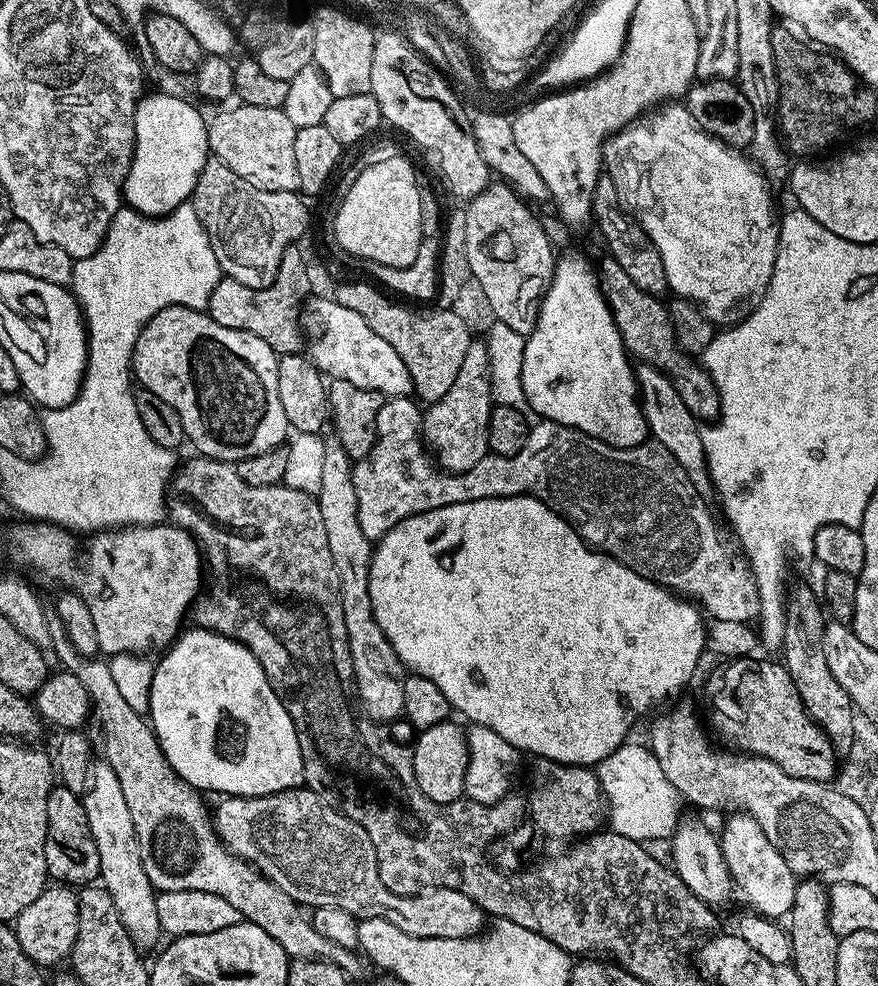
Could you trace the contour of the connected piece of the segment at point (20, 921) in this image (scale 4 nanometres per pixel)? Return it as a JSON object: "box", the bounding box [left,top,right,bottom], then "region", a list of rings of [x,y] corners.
{"box":[14,886,80,970],"region":[[[49,886],[44,889],[42,894],[38,894],[38,898],[34,898],[34,902],[30,902],[30,906],[26,906],[26,910],[22,910],[22,914],[18,914],[14,921],[16,929],[16,937],[18,943],[22,946],[26,958],[30,958],[39,964],[41,969],[49,970],[55,964],[60,964],[69,959],[72,954],[72,947],[78,938],[78,922],[80,921],[80,897],[71,887],[68,886]]]}

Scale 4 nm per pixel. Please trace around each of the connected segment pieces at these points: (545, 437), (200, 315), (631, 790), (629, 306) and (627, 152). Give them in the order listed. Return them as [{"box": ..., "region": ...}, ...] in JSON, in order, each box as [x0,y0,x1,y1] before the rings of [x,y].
[{"box":[352,396,760,624],"region":[[[412,396],[387,397],[384,405],[378,410],[378,418],[376,419],[376,445],[372,447],[370,454],[366,454],[366,458],[355,461],[352,466],[354,494],[358,502],[358,522],[362,526],[362,534],[366,534],[366,538],[370,541],[379,542],[391,528],[398,526],[398,522],[402,522],[414,514],[422,514],[426,510],[438,510],[442,506],[454,506],[458,502],[474,502],[482,498],[533,496],[541,500],[546,506],[553,508],[588,543],[589,548],[598,552],[604,552],[608,556],[613,556],[614,559],[625,564],[630,570],[642,574],[642,578],[653,580],[655,584],[660,584],[663,588],[669,588],[677,596],[682,596],[695,602],[712,620],[747,624],[755,621],[759,617],[760,598],[758,596],[758,586],[756,585],[755,578],[752,577],[752,570],[748,566],[747,559],[739,551],[736,551],[737,553],[732,552],[731,546],[724,541],[724,536],[720,533],[720,528],[716,525],[716,520],[712,517],[712,512],[708,509],[707,502],[704,501],[707,499],[701,493],[697,492],[696,487],[689,482],[686,478],[686,470],[682,470],[682,466],[678,466],[674,454],[670,454],[670,450],[666,450],[666,446],[662,446],[657,440],[649,438],[643,444],[639,444],[633,448],[615,448],[598,438],[590,438],[570,426],[556,424],[553,420],[541,419],[536,423],[540,424],[533,423],[529,427],[526,442],[522,446],[522,450],[518,450],[518,454],[514,454],[513,456],[494,456],[489,454],[482,458],[482,462],[478,462],[478,466],[470,466],[470,470],[454,473],[445,472],[443,468],[438,466],[437,461],[426,451],[426,445],[422,439],[421,405]]]},{"box":[131,304,289,462],"region":[[[171,304],[166,310],[158,310],[146,322],[142,334],[138,334],[131,369],[139,387],[158,394],[162,402],[178,410],[187,443],[192,443],[199,455],[235,462],[254,458],[254,454],[266,454],[266,450],[281,447],[289,439],[282,398],[278,398],[279,365],[278,354],[262,338],[254,338],[254,334],[242,330],[230,330],[230,326],[218,326],[207,311],[199,308]]]},{"box":[594,743,682,841],"region":[[[632,743],[621,744],[614,754],[607,756],[594,768],[604,791],[607,823],[611,831],[631,840],[667,841],[682,819],[682,801],[674,786],[670,786],[666,774],[662,774],[662,766],[658,766],[658,758],[654,758],[647,743]]]},{"box":[598,258,721,421],"region":[[[604,258],[604,261],[598,264],[598,277],[600,293],[610,306],[612,317],[618,326],[618,334],[629,357],[645,364],[653,364],[654,367],[667,373],[682,397],[682,402],[686,402],[690,414],[694,414],[697,421],[715,421],[720,414],[721,389],[716,389],[715,382],[708,377],[707,370],[700,365],[700,362],[681,352],[676,345],[676,335],[668,317],[665,301],[634,286],[633,280],[623,272],[622,266],[618,266],[618,262],[614,262],[611,258]]]},{"box":[603,102,780,326],"region":[[[668,102],[657,107],[651,114],[635,121],[631,126],[622,129],[614,136],[609,136],[604,143],[603,167],[606,174],[614,182],[614,190],[620,199],[620,206],[627,215],[631,216],[637,224],[641,224],[646,234],[654,242],[658,254],[662,258],[662,266],[666,270],[668,287],[677,297],[691,300],[706,319],[712,321],[713,325],[728,324],[736,326],[741,323],[740,319],[747,317],[752,309],[756,307],[761,296],[768,292],[768,284],[772,280],[774,270],[774,258],[778,250],[778,238],[780,237],[780,225],[778,223],[778,211],[772,205],[772,192],[767,179],[762,175],[761,169],[747,155],[739,152],[739,147],[711,136],[694,118],[688,113],[687,107],[680,102]]]}]

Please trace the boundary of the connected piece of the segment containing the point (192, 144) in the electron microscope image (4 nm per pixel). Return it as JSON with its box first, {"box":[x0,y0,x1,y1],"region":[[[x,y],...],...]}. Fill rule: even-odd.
{"box":[122,92,210,217],"region":[[[156,92],[153,96],[149,94],[141,95],[140,101],[136,103],[136,117],[134,118],[134,130],[136,131],[136,149],[132,155],[132,165],[124,179],[124,186],[122,189],[122,200],[127,207],[133,208],[136,212],[141,212],[144,216],[162,217],[167,212],[173,212],[179,204],[185,203],[191,197],[192,191],[196,188],[198,178],[202,174],[202,170],[207,166],[210,159],[208,151],[208,126],[205,117],[200,117],[200,112],[188,100],[183,100],[180,96],[171,96],[168,92]]]}

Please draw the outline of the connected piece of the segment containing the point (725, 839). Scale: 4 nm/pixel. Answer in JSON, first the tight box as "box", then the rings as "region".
{"box":[718,810,798,918],"region":[[[743,810],[733,811],[733,816],[724,824],[724,829],[719,829],[718,835],[722,854],[726,858],[726,866],[730,866],[733,885],[744,891],[744,896],[753,904],[759,915],[769,918],[784,918],[792,911],[794,890],[798,877],[786,866],[786,858],[778,854],[778,850],[762,834],[758,822],[753,816]]]}

